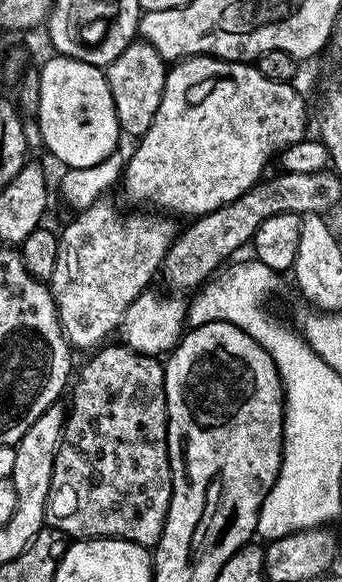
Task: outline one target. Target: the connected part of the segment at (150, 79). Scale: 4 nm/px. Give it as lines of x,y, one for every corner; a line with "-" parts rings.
135,40
125,48
119,58
107,65
106,81
112,90
118,127
123,135
140,138
151,128
152,118
155,117
155,112
160,106
160,98
163,97
167,71
168,66
163,57
156,53
150,43
143,40

